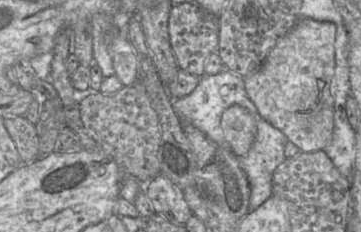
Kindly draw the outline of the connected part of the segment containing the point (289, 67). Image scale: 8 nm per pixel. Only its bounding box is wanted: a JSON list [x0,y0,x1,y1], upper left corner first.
[244,18,336,152]

